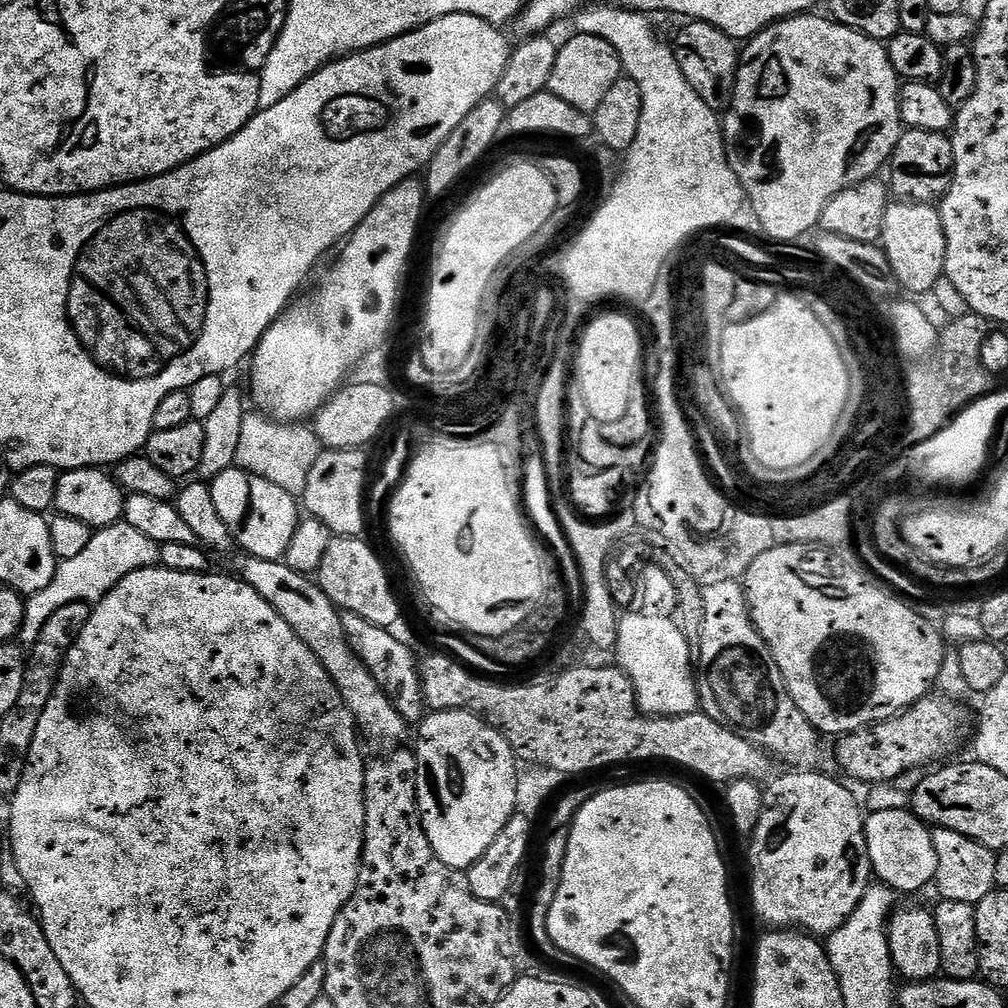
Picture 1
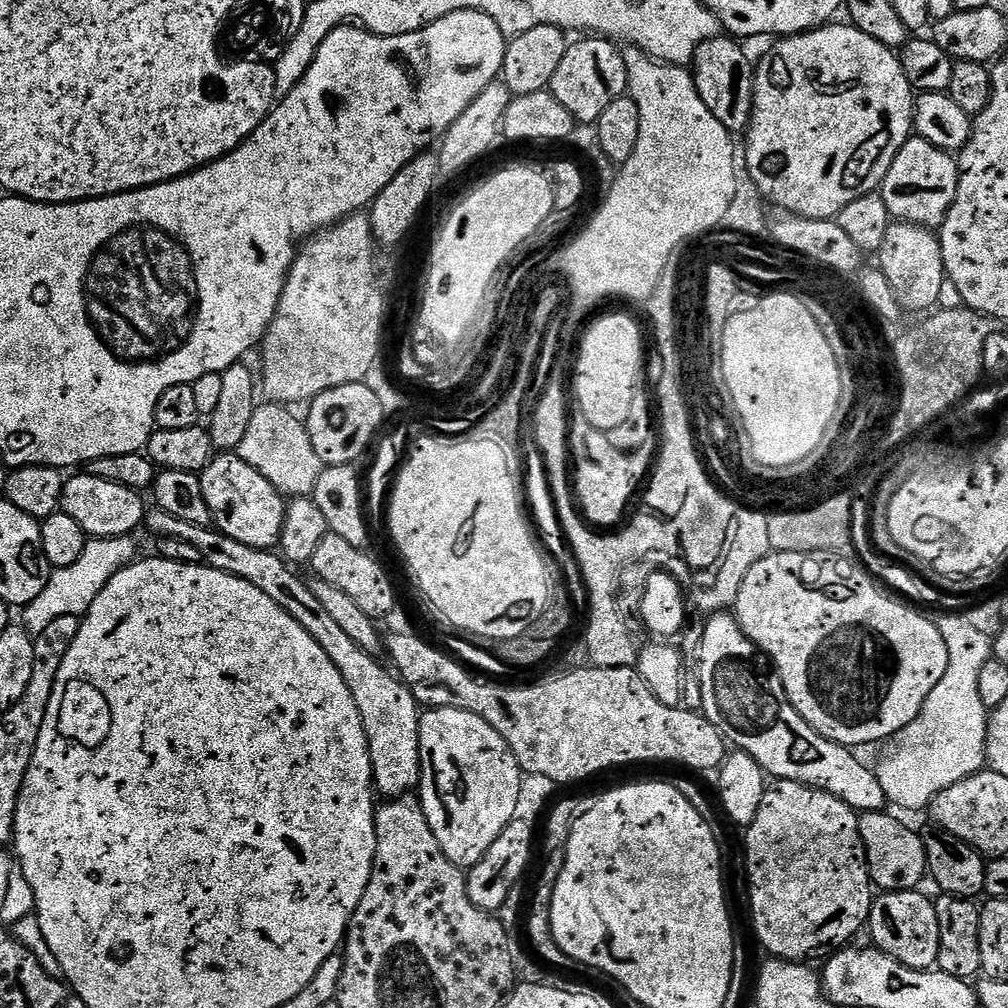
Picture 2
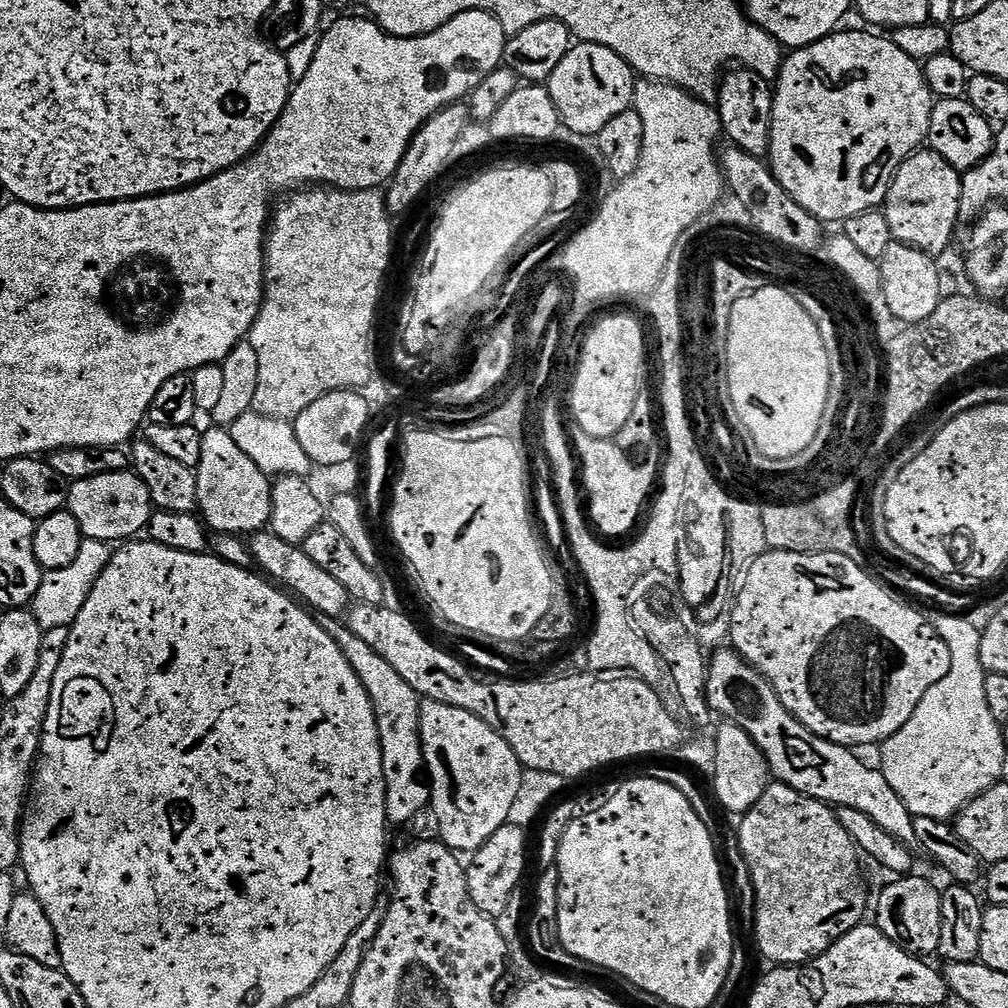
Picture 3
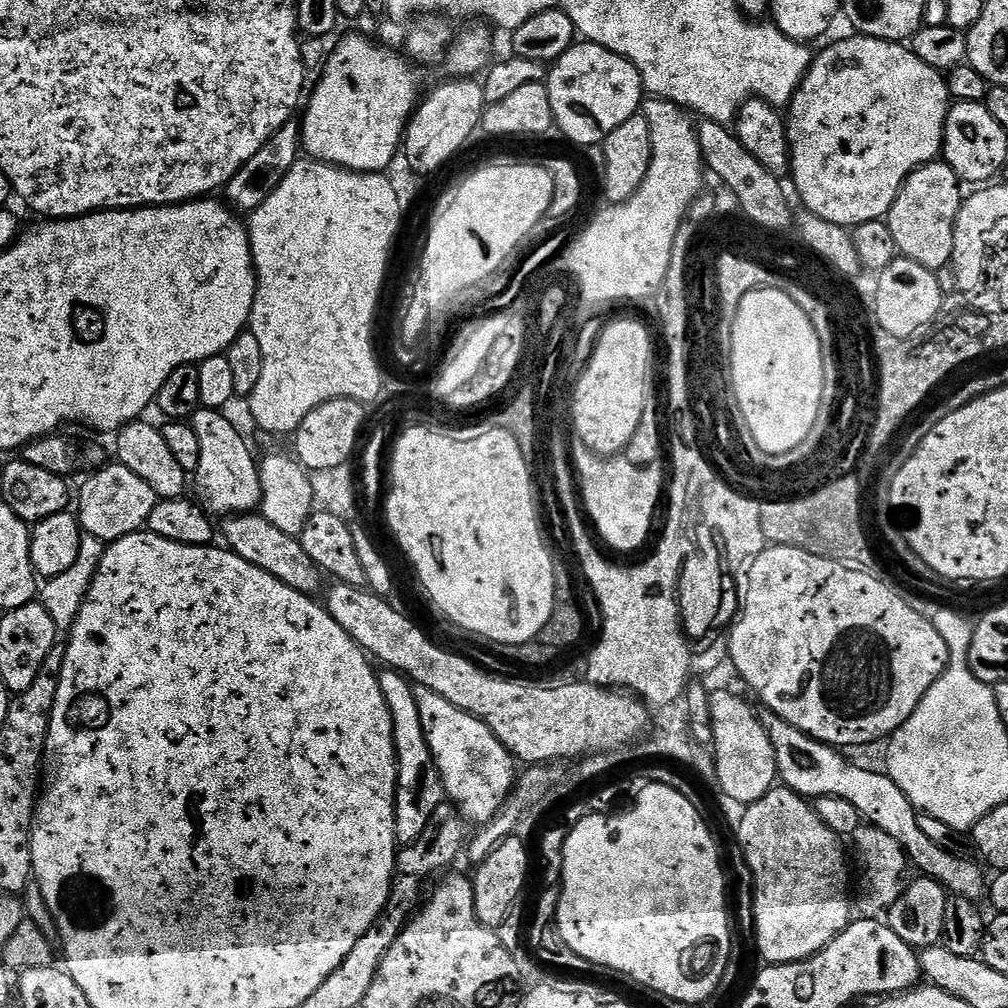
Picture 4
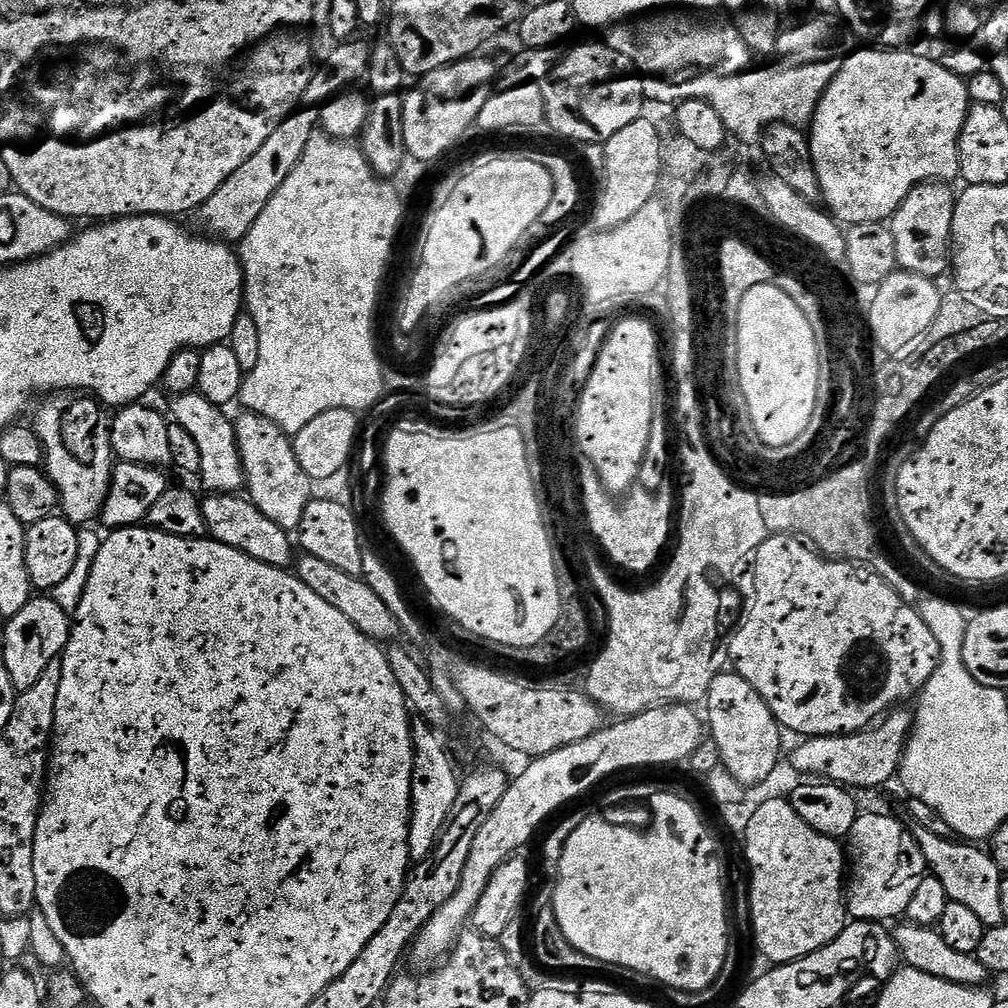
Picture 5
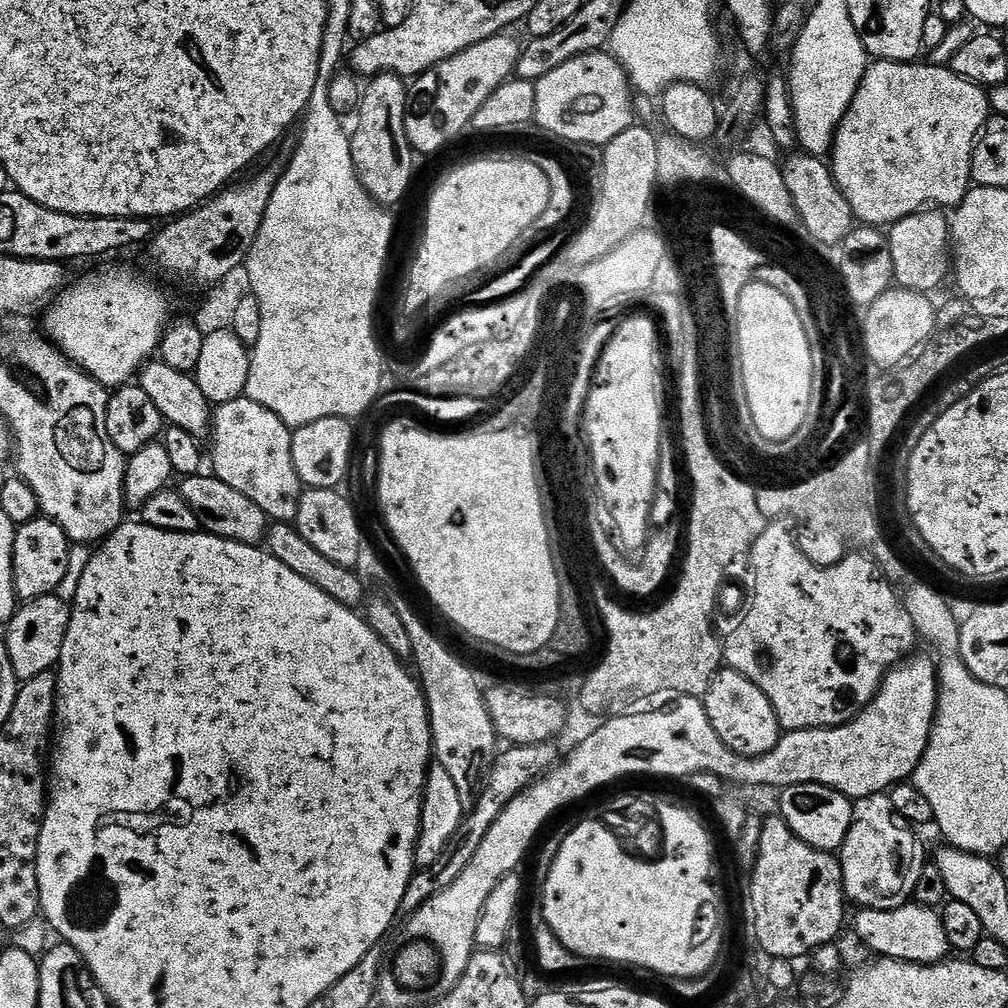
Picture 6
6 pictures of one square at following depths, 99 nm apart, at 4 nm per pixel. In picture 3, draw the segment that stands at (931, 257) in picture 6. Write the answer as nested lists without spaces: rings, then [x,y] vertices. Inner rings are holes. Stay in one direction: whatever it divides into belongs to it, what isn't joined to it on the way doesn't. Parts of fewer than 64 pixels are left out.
[[[917,150],[911,156],[906,157],[902,166],[898,166],[882,205],[882,210],[886,214],[886,222],[890,222],[893,241],[922,250],[933,258],[940,258],[940,255],[952,244],[956,223],[961,223],[962,220],[960,215],[961,179],[961,173],[957,172],[954,166],[950,166],[950,162],[942,158],[942,154],[931,150]]]

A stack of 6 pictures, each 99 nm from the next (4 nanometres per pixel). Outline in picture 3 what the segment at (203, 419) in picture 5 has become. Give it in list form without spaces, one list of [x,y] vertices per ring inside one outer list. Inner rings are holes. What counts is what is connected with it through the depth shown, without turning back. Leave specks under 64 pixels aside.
[[[212,426],[209,429],[202,435],[202,458],[195,467],[199,515],[216,534],[255,534],[265,531],[272,522],[273,481],[234,442],[227,427]]]

